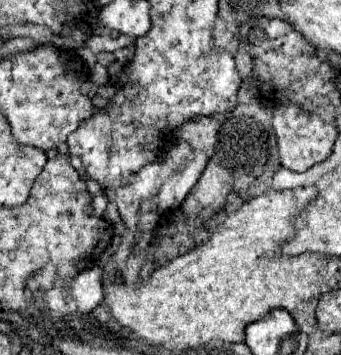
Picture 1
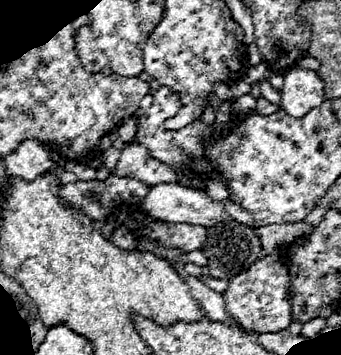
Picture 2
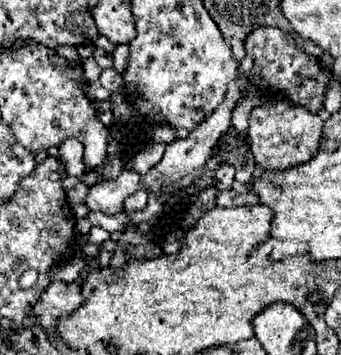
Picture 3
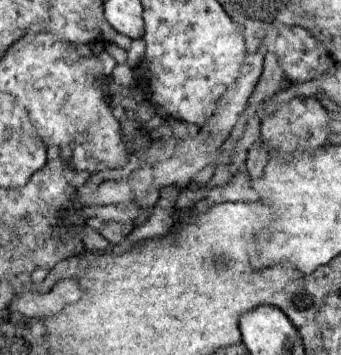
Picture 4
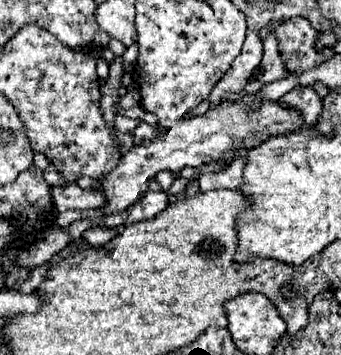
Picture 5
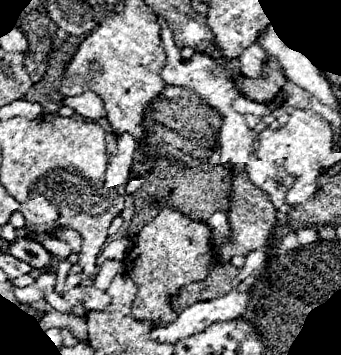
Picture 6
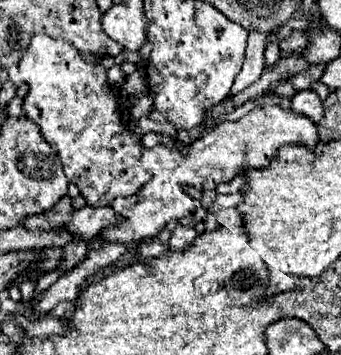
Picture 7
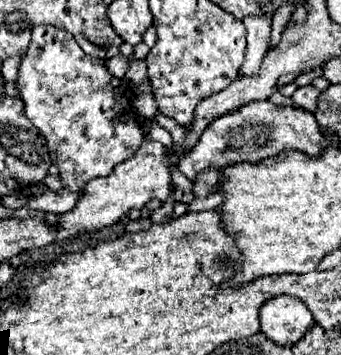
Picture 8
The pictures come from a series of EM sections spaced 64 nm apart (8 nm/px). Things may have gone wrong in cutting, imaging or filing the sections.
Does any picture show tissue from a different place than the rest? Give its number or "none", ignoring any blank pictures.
6

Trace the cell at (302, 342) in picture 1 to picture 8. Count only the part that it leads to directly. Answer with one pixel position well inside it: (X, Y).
(283, 320)

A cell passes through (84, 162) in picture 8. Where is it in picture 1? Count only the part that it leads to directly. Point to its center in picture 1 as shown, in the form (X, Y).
(38, 91)

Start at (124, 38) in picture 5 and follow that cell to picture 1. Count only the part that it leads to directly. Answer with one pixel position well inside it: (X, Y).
(130, 16)

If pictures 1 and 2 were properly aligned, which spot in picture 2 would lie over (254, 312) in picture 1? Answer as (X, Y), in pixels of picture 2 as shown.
(79, 327)

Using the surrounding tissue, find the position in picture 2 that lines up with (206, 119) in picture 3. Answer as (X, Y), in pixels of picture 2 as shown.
(246, 215)

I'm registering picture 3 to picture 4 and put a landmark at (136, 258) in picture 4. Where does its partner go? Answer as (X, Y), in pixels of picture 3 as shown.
(124, 263)

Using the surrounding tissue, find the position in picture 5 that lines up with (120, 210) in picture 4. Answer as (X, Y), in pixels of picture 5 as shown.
(105, 215)

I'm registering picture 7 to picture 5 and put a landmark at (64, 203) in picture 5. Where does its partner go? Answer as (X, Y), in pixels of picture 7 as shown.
(102, 225)

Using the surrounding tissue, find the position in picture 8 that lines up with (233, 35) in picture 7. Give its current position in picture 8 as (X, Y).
(234, 31)

